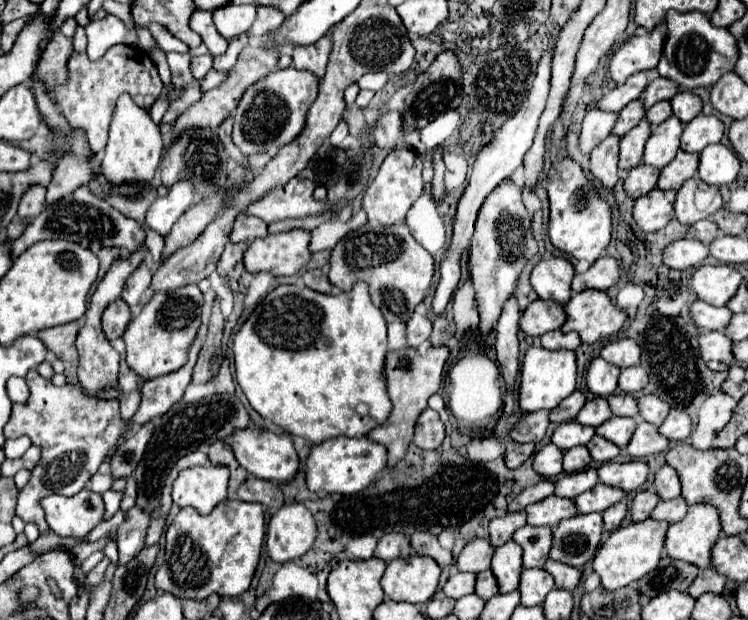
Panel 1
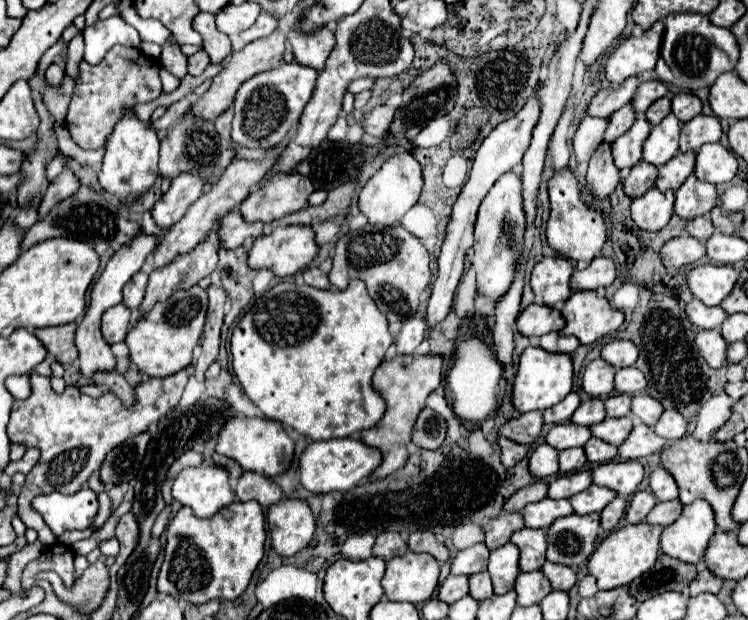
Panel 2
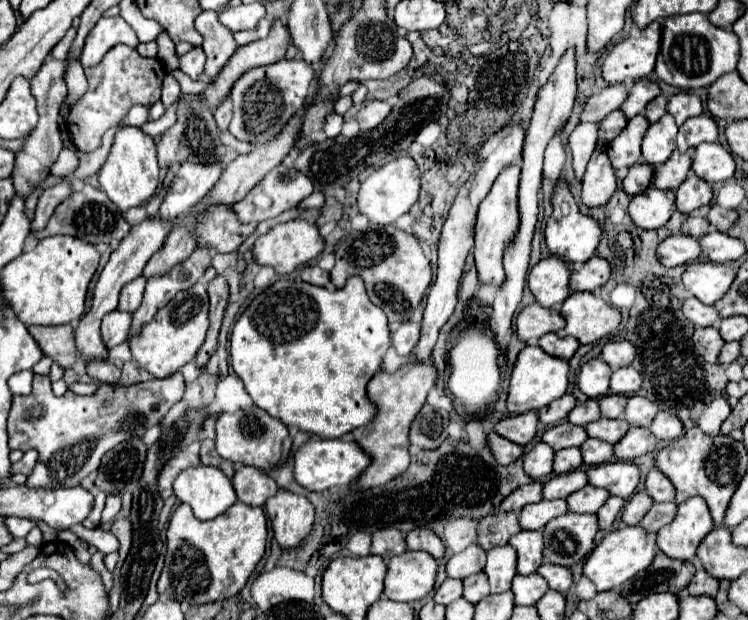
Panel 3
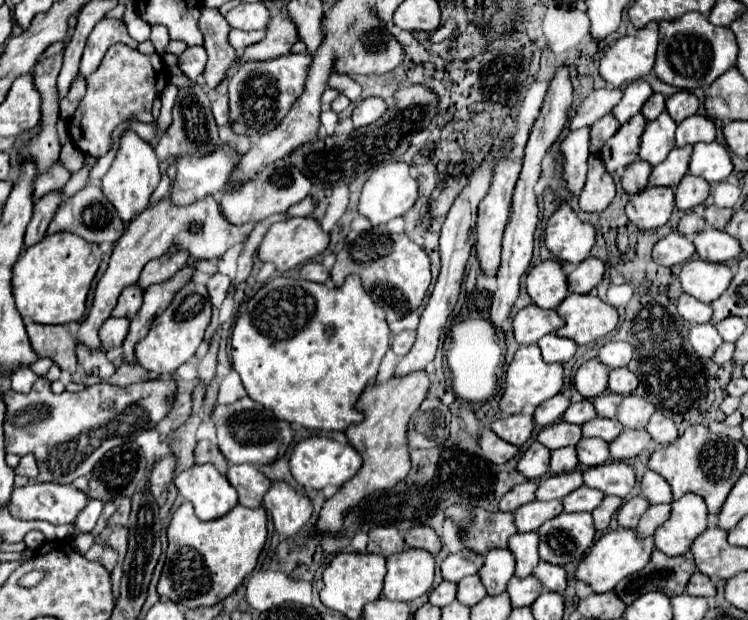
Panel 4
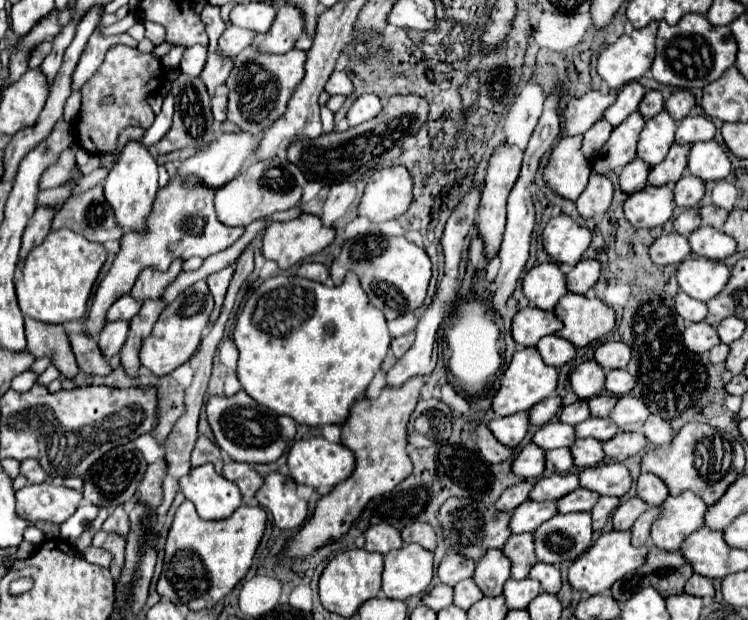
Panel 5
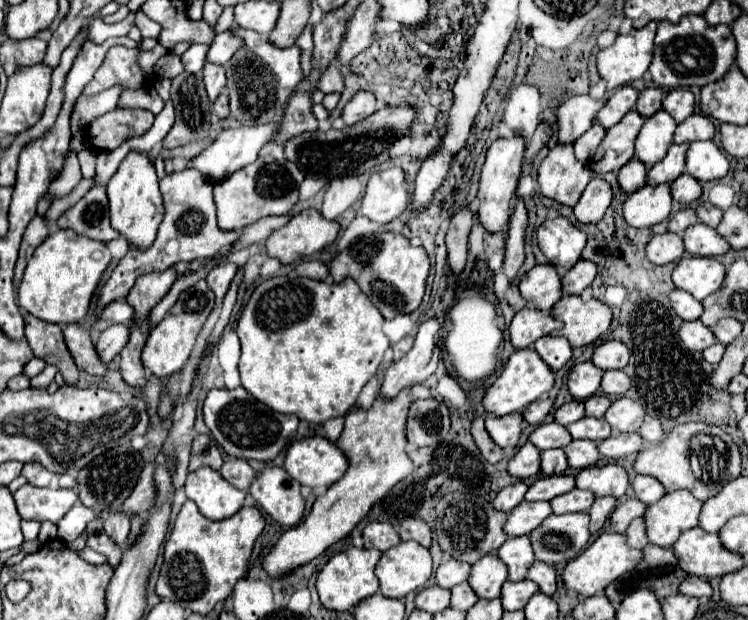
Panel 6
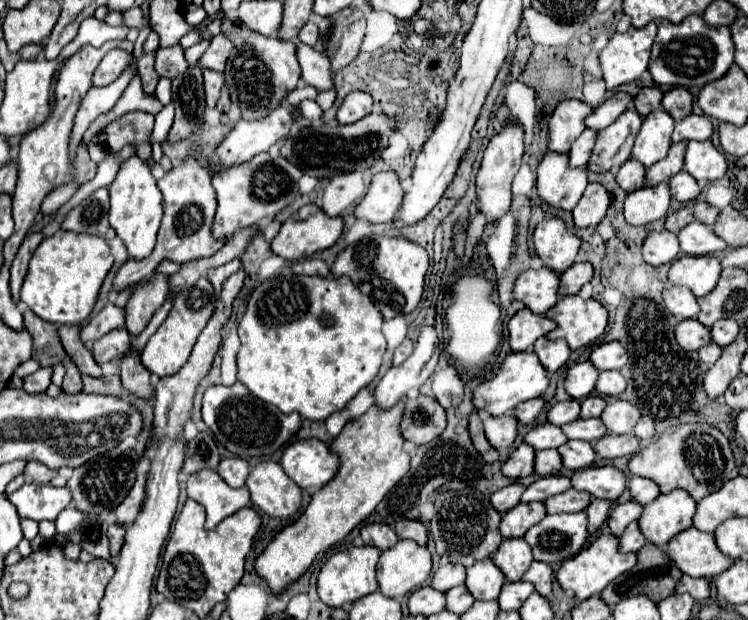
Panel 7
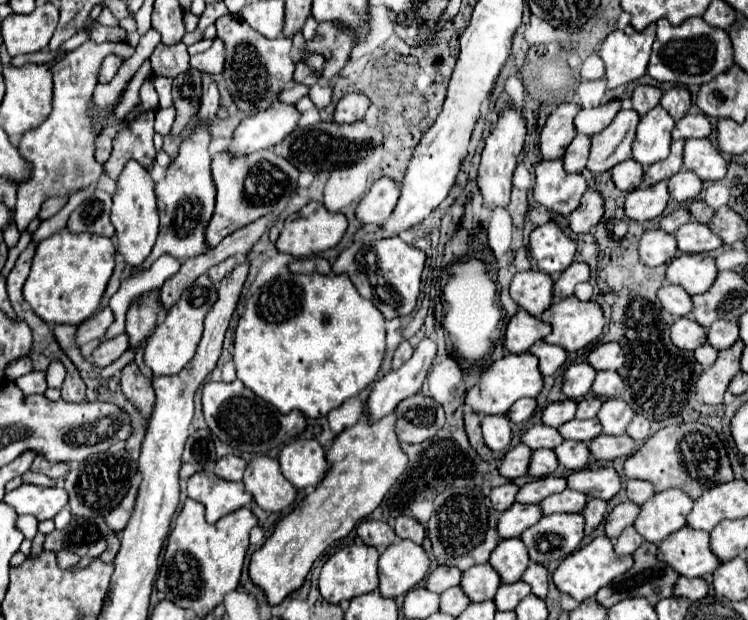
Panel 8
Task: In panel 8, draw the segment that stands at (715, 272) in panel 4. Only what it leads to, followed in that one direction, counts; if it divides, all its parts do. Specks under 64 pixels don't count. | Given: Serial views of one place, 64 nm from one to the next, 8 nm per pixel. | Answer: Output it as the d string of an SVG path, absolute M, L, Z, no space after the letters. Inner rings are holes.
M678 254L666 268L666 280L682 286L690 296L706 292L716 276L716 262L708 254Z

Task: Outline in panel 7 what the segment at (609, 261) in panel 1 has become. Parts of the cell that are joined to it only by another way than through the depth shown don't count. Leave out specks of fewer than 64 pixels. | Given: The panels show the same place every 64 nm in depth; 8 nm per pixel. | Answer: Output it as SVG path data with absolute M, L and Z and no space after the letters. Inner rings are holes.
M578 262L572 264L562 276L560 276L560 286L558 286L558 296L570 296L570 294L578 294L580 286L590 282L594 276L594 268L588 262Z

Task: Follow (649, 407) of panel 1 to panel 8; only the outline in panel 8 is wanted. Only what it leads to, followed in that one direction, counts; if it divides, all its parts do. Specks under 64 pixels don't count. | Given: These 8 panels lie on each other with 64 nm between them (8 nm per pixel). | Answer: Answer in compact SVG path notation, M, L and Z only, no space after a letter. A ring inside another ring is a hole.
M606 400L598 412L598 420L606 434L624 434L628 420L632 420L634 410L622 400Z

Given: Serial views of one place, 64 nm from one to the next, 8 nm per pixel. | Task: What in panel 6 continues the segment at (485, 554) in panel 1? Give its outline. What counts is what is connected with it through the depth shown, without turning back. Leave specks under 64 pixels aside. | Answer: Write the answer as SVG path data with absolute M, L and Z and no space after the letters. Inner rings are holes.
M446 558L438 570L436 570L436 584L440 588L452 588L460 582L466 582L468 580L468 572L470 572L470 564L466 562L460 562L460 560L452 560L452 558Z

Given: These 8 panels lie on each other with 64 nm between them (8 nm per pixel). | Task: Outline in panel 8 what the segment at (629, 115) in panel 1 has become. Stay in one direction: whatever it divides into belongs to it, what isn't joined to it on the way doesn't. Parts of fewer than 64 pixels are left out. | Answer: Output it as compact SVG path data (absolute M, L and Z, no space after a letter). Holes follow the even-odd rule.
M580 134L574 136L570 146L566 148L566 154L562 156L566 172L582 172L584 170L586 160L588 160L588 144L590 144L590 136L580 136Z

